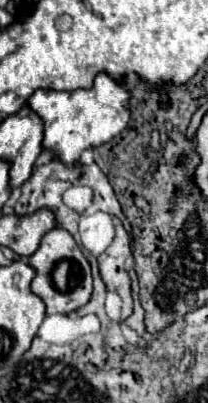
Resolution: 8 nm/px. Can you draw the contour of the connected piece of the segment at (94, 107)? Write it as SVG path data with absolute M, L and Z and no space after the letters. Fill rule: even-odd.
M105 72L95 76L91 90L75 92L57 92L57 90L37 90L29 98L29 106L41 116L45 124L43 146L55 150L57 156L65 162L77 162L81 152L87 148L97 148L111 138L115 138L131 118L131 92L123 80L117 80Z

